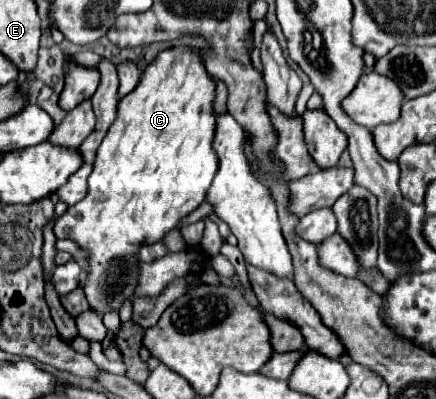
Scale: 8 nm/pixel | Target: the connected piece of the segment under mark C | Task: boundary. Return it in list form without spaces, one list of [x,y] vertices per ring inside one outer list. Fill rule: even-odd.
[[[177,46],[159,52],[151,64],[147,64],[137,88],[119,100],[117,120],[97,150],[87,196],[75,206],[69,206],[53,226],[57,238],[71,238],[81,248],[89,250],[85,274],[79,284],[85,288],[91,310],[101,316],[111,310],[117,312],[123,300],[133,298],[135,278],[139,274],[139,260],[135,258],[139,246],[159,242],[179,224],[181,218],[193,212],[205,200],[207,190],[217,174],[219,158],[213,148],[217,122],[213,102],[217,82],[205,68],[203,52],[205,50]]]

